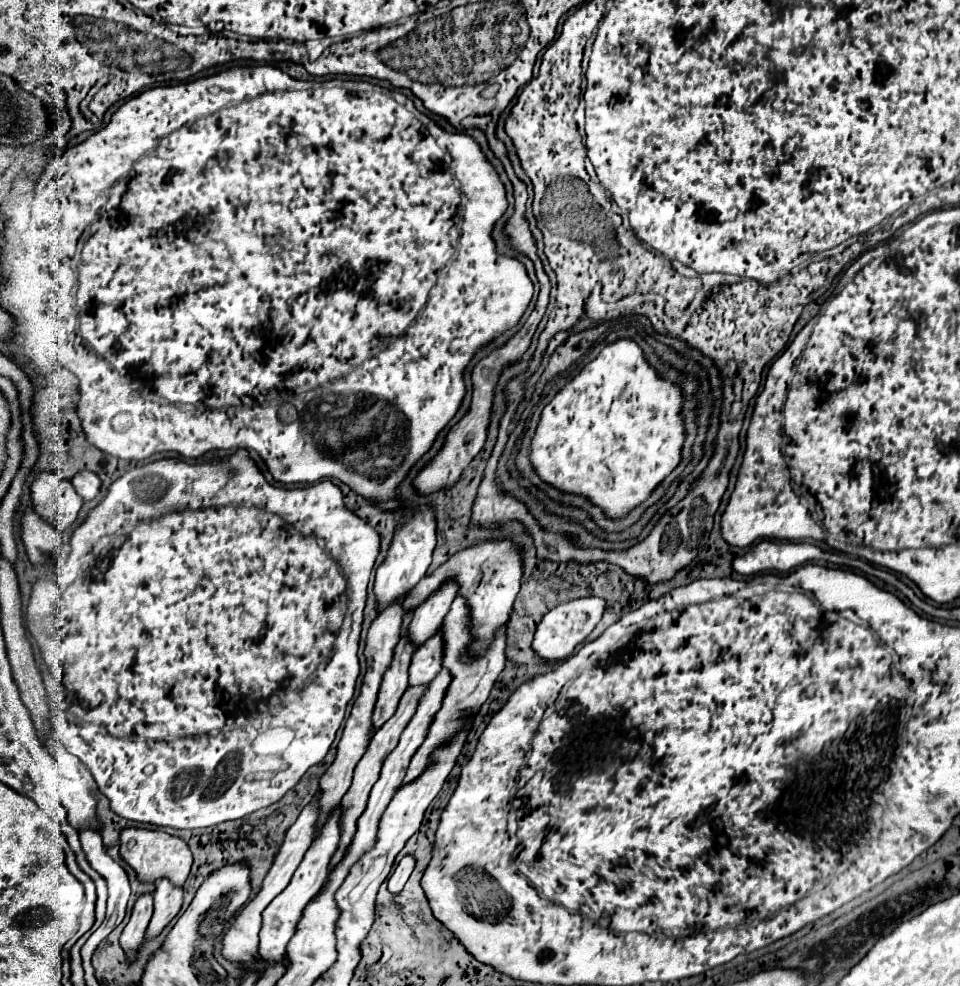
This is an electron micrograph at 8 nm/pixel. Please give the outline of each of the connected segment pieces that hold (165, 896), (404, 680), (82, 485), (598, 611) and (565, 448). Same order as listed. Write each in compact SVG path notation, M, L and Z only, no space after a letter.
M160 880L154 892L154 914L146 928L146 938L156 938L170 920L180 912L182 906L182 888L174 888L168 880Z
M408 610L402 616L400 640L394 648L394 656L392 656L392 662L388 666L388 672L384 672L384 678L382 678L382 684L380 684L378 700L376 700L374 712L372 712L374 732L378 732L380 726L394 716L396 706L400 702L400 696L408 688L408 664L410 664L412 652L416 648L412 644L412 640L408 638L408 624L412 620L412 614L414 614L414 610Z
M88 470L78 472L78 474L72 478L72 486L76 488L76 492L78 492L84 500L92 500L92 498L98 494L100 484L102 484L100 478L98 478L94 472L88 472Z
M598 596L578 598L578 600L572 600L572 602L556 606L538 624L536 634L534 634L534 650L538 652L540 658L548 660L554 666L556 662L564 660L568 654L572 654L572 650L586 640L586 636L600 622L600 618L604 614L604 608L606 608L606 600L598 598Z
M618 340L606 346L582 374L574 376L554 400L544 408L536 436L532 440L530 460L540 478L564 492L588 496L612 518L626 516L634 506L644 502L656 484L680 462L684 426L678 416L682 406L680 390L656 376L644 360L642 350L632 340Z

